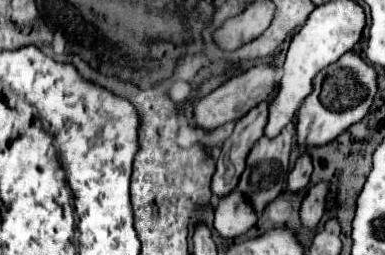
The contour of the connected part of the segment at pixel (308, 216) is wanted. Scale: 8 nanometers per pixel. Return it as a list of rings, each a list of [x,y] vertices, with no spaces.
[[[315,184],[309,194],[305,196],[303,204],[301,204],[301,224],[305,228],[315,228],[317,222],[321,220],[323,216],[323,210],[325,210],[325,194],[327,194],[327,186],[325,184]]]

